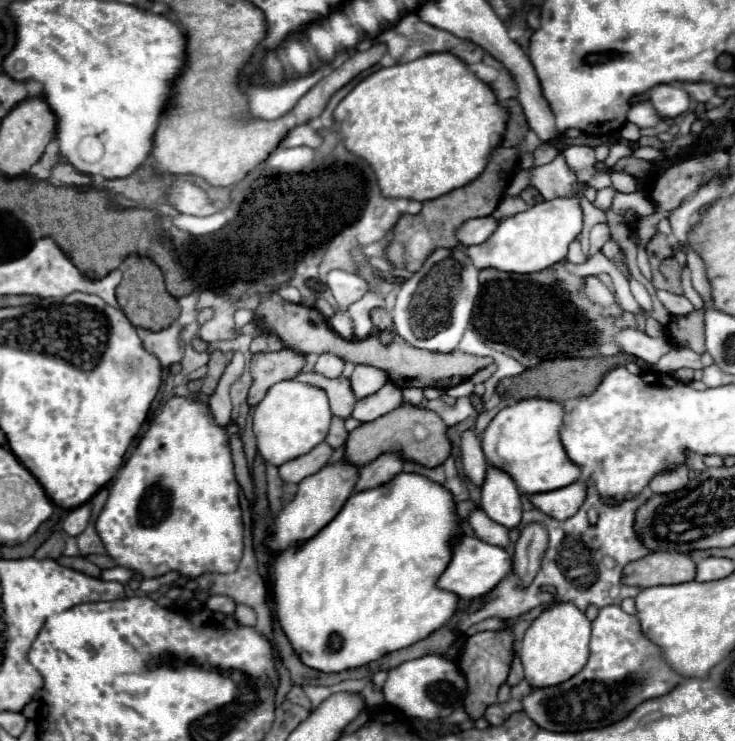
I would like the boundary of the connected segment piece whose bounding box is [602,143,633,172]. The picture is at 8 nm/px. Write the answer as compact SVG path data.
M616 143L610 147L610 152L607 159L604 161L604 169L602 171L607 172L613 169L617 161L623 157L633 155L633 149L622 143Z

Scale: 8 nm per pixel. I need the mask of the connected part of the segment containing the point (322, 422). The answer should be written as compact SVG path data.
M295 380L277 382L269 388L265 398L255 406L253 432L257 438L257 452L271 466L281 466L287 460L299 458L325 440L331 418L333 416L323 390Z

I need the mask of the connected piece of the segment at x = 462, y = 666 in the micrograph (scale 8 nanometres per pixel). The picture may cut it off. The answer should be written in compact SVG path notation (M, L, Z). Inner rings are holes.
M497 630L497 632L479 632L467 638L459 658L457 658L457 666L463 672L463 676L467 678L467 712L473 720L481 718L485 708L497 702L497 690L499 686L507 680L509 674L509 664L513 658L513 642L511 642L511 630Z

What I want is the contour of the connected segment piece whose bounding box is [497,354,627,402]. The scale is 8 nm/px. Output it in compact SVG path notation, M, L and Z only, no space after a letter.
M617 354L617 356L595 356L595 358L555 358L555 360L545 360L533 368L527 368L523 374L517 376L517 388L515 388L515 378L505 378L499 382L497 392L501 398L515 398L515 400L527 400L527 398L543 398L543 400L553 400L553 402L565 402L569 398L585 396L591 392L603 372L627 364L627 354Z

